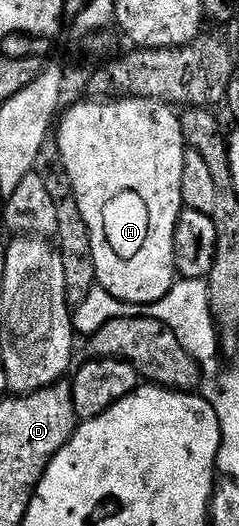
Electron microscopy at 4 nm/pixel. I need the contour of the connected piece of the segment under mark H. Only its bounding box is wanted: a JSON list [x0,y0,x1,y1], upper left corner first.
[58,97,184,305]

